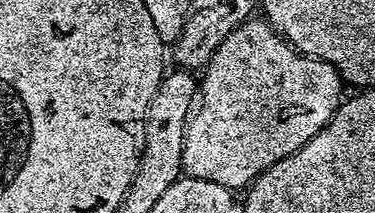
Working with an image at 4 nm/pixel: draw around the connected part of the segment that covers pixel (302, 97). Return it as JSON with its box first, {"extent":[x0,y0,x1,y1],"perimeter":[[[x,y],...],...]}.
{"extent":[182,19,345,191],"perimeter":[[[249,19],[241,22],[239,26],[229,35],[228,38],[218,47],[213,57],[203,70],[204,75],[198,85],[198,101],[194,112],[189,116],[188,124],[184,133],[184,147],[182,149],[182,163],[184,164],[183,172],[187,174],[191,180],[210,185],[218,185],[221,189],[230,189],[233,191],[247,190],[257,177],[268,169],[274,169],[277,165],[285,162],[288,158],[300,152],[300,149],[306,147],[308,143],[319,135],[324,129],[328,128],[328,124],[332,118],[336,116],[336,110],[342,104],[345,82],[342,80],[340,73],[333,68],[332,65],[325,61],[318,61],[315,57],[305,57],[304,54],[296,52],[271,25],[267,20]]]}

